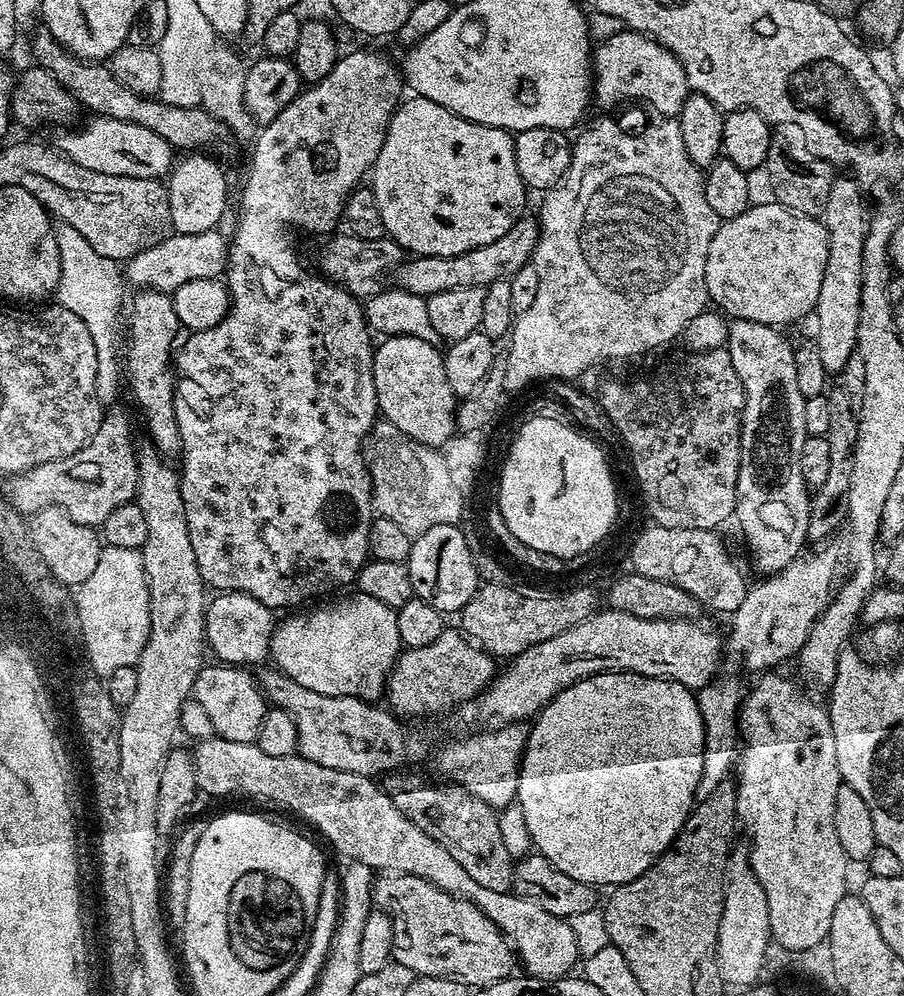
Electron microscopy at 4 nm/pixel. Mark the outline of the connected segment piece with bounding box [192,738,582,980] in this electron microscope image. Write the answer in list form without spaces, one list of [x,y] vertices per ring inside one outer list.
[[[219,738],[201,739],[197,743],[192,752],[192,761],[194,762],[194,770],[196,771],[196,787],[199,791],[204,792],[211,798],[217,798],[217,796],[261,796],[264,800],[273,800],[276,804],[281,804],[284,808],[289,808],[292,812],[297,812],[304,820],[309,820],[326,839],[332,843],[332,848],[336,852],[341,852],[344,856],[349,856],[349,861],[365,864],[368,868],[373,870],[387,870],[389,873],[404,873],[406,875],[417,875],[418,878],[424,878],[434,886],[440,888],[442,891],[449,892],[452,896],[460,896],[462,899],[470,900],[474,906],[480,908],[481,912],[485,914],[486,918],[490,922],[497,925],[500,931],[506,937],[508,943],[514,949],[515,955],[518,957],[519,963],[524,963],[523,971],[529,976],[536,976],[539,980],[559,980],[567,977],[568,972],[572,967],[577,964],[581,959],[581,952],[579,950],[578,942],[575,941],[574,932],[572,932],[568,925],[567,919],[562,916],[555,916],[550,914],[546,910],[542,910],[542,906],[538,906],[538,902],[530,902],[530,898],[522,898],[517,896],[515,891],[510,892],[499,892],[498,890],[486,890],[486,886],[478,886],[474,879],[470,878],[469,874],[466,874],[466,870],[462,870],[462,866],[458,866],[458,862],[454,862],[454,858],[450,858],[450,853],[446,850],[446,846],[442,846],[438,843],[435,838],[430,834],[426,834],[417,826],[413,820],[406,818],[406,814],[402,814],[402,810],[398,810],[398,806],[394,806],[391,796],[388,795],[387,791],[383,787],[380,788],[376,785],[377,781],[370,776],[363,776],[362,774],[350,774],[349,772],[343,772],[342,770],[330,770],[330,766],[318,766],[318,762],[310,762],[306,757],[299,754],[294,756],[287,756],[286,758],[270,758],[270,754],[262,754],[262,750],[256,744],[247,744],[246,742],[226,742]]]

